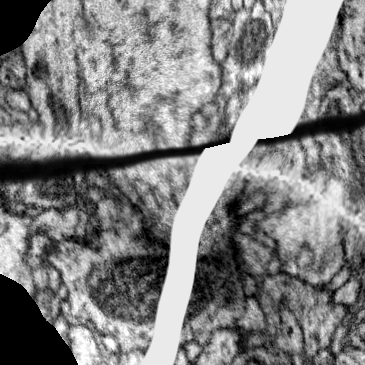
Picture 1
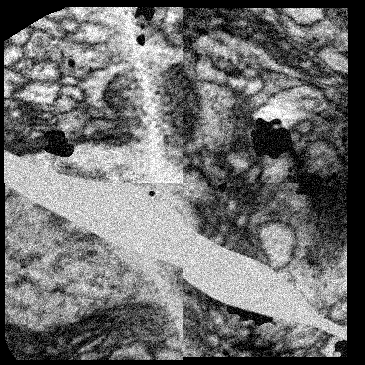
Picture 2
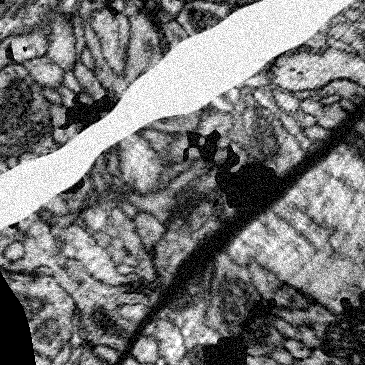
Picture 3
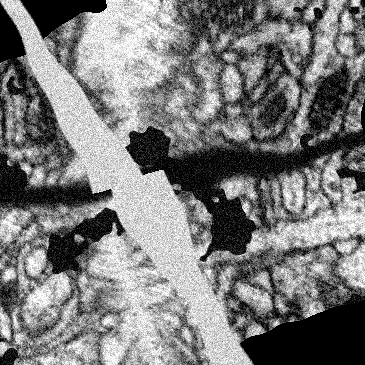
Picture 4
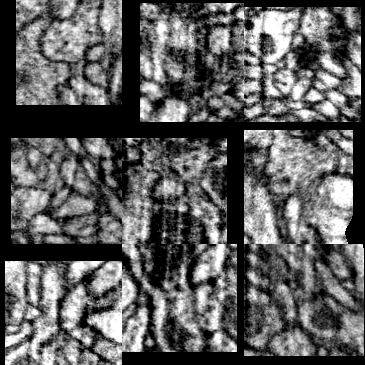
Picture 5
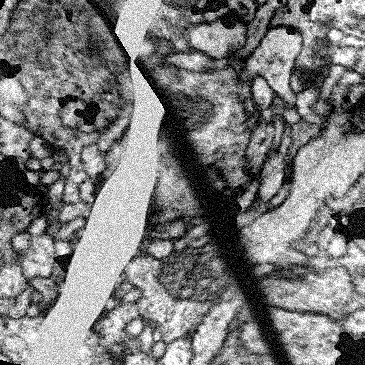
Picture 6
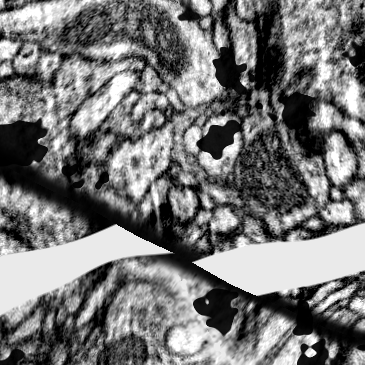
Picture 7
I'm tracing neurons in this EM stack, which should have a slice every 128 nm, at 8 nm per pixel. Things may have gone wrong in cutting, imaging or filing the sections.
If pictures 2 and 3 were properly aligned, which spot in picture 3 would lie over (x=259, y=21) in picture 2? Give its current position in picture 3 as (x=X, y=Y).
(x=92, y=320)

